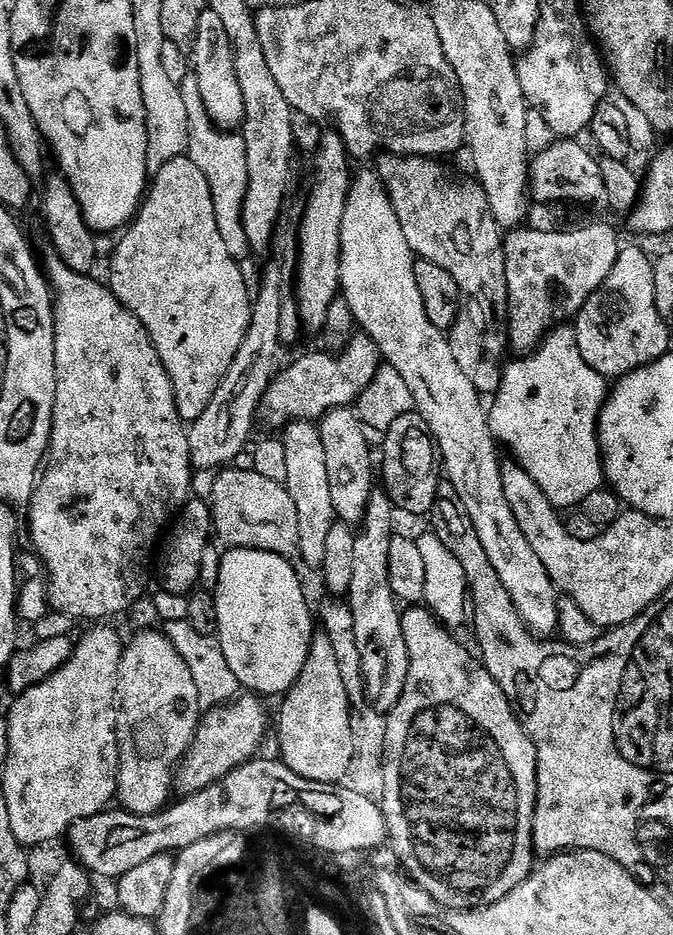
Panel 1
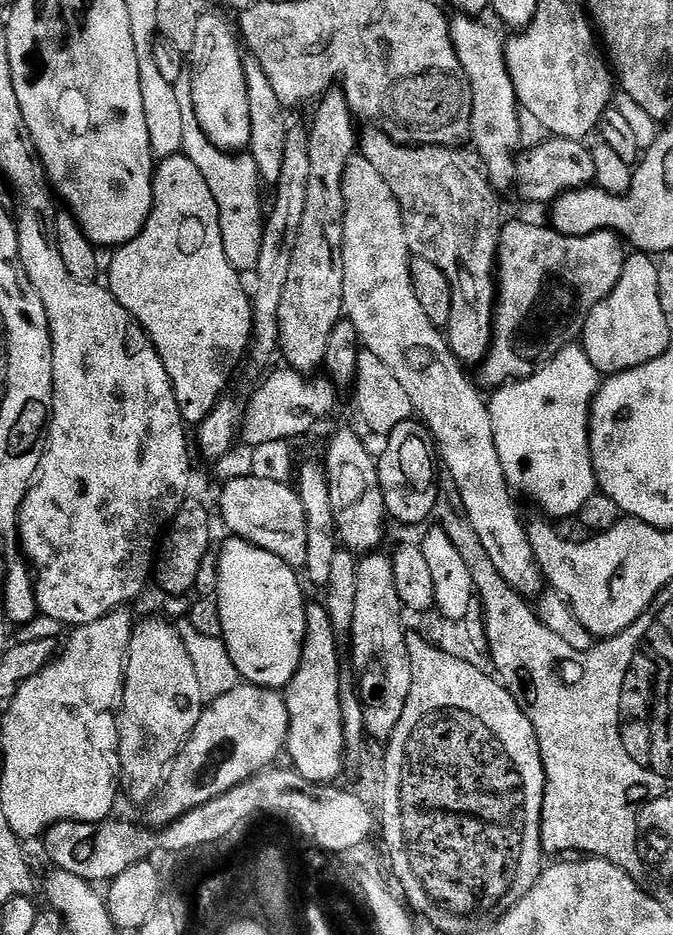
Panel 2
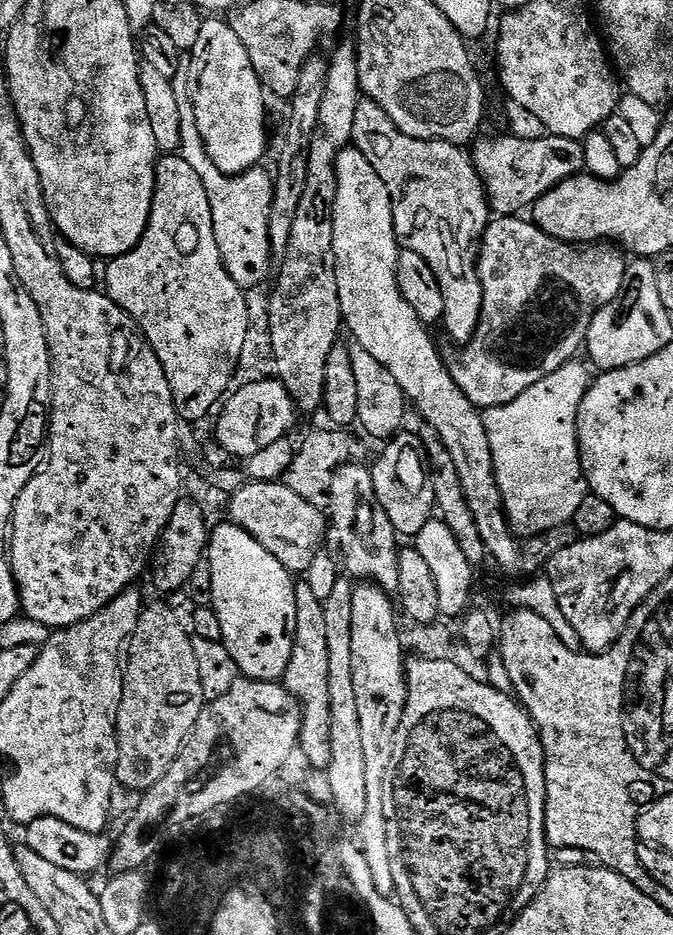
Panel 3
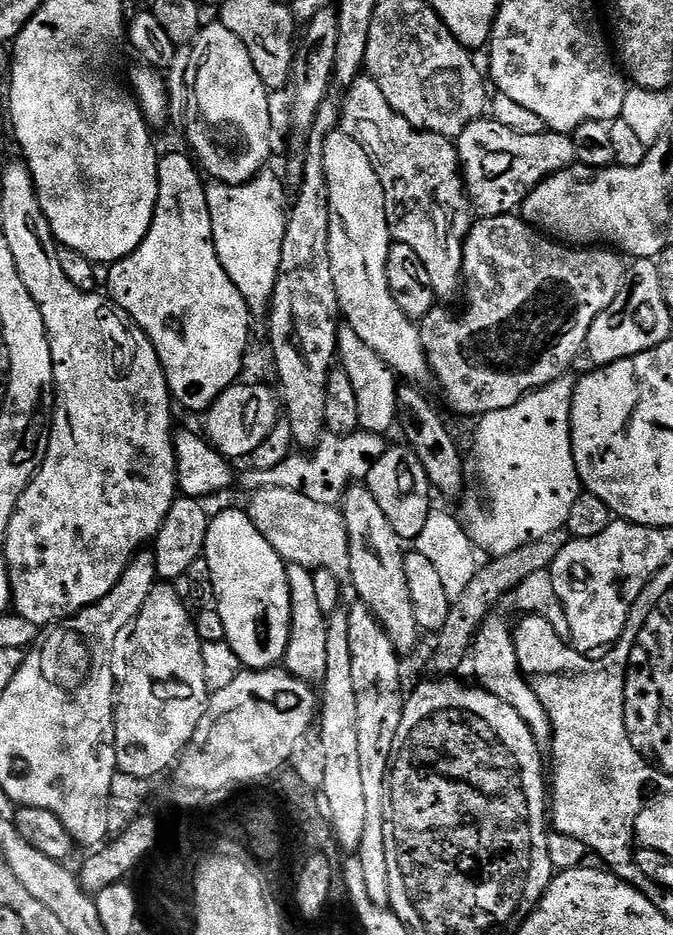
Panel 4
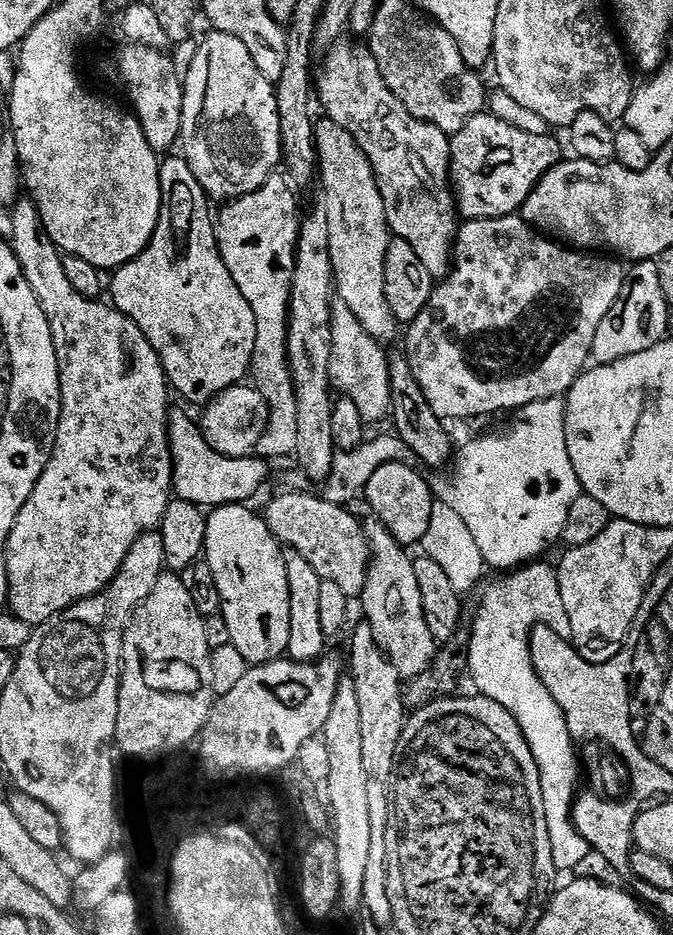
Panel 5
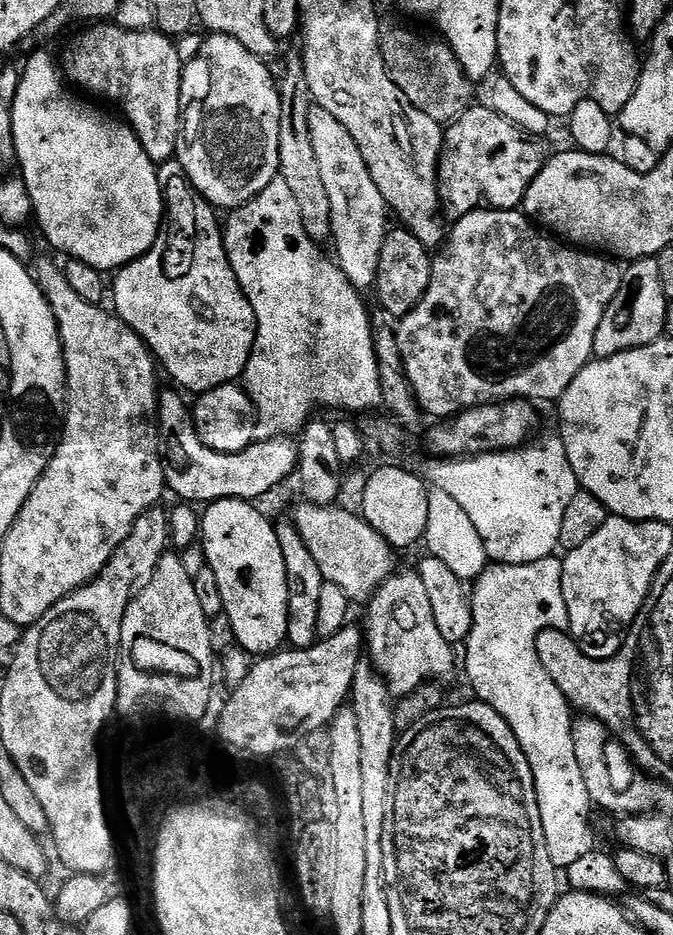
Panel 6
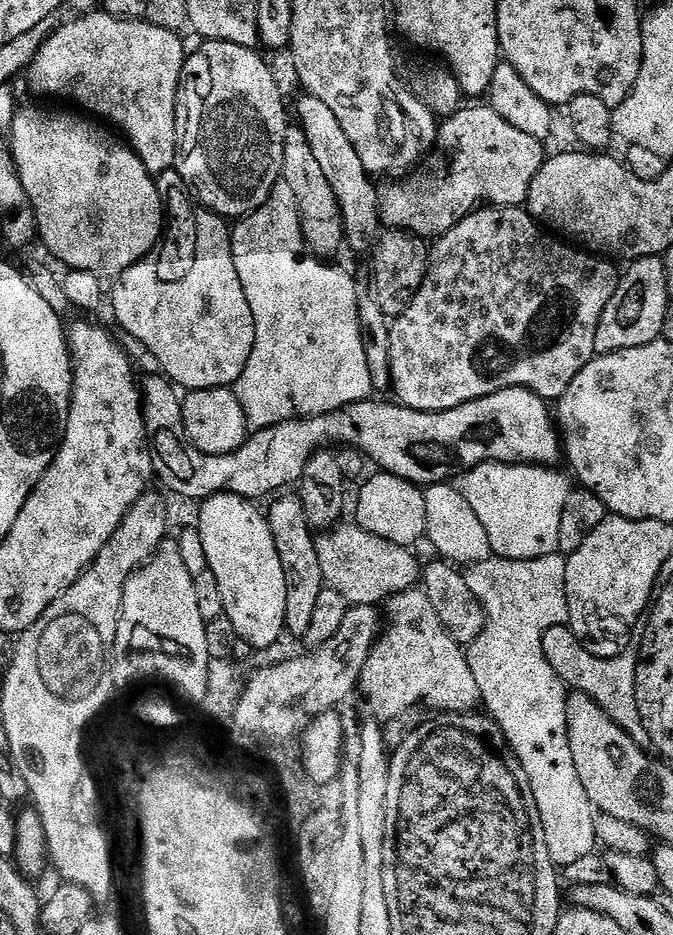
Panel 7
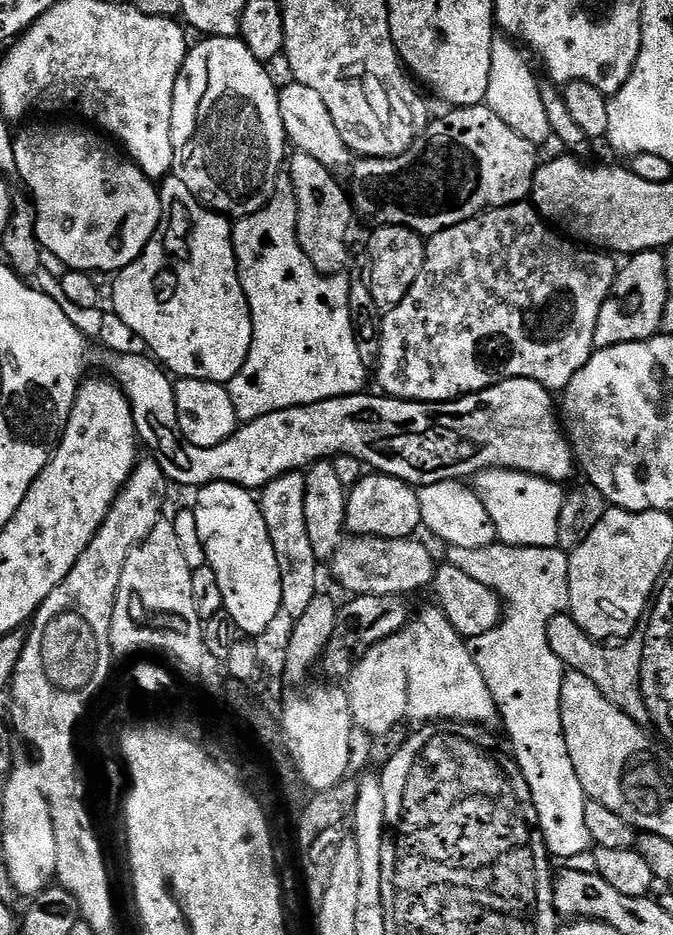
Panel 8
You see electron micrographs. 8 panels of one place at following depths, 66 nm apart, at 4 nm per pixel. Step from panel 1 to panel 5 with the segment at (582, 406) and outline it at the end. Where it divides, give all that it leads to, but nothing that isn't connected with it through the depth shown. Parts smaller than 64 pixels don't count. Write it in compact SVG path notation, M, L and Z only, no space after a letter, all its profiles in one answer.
M535 400L519 409L512 418L501 432L480 436L470 441L461 452L459 449L450 465L450 471L433 475L436 477L430 480L433 497L439 503L450 506L450 510L454 510L458 518L466 522L489 569L514 570L543 557L540 555L555 540L559 541L563 537L570 505L574 498L582 495L578 474L574 474L574 462L570 462L570 450L566 450L564 400Z

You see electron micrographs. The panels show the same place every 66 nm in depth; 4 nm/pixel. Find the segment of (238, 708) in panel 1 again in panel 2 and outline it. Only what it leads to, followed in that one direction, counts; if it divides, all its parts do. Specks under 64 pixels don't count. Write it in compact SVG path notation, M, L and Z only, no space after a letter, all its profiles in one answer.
M240 682L200 713L194 730L180 747L155 796L147 805L148 820L152 823L149 825L156 830L165 828L182 818L182 814L273 767L287 743L288 711L283 695L270 688Z

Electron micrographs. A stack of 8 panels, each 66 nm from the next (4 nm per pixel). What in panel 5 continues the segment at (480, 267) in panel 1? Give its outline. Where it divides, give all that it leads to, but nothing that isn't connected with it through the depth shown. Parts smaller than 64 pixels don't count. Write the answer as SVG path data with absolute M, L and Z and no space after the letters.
M337 42L323 53L324 65L319 65L314 88L318 93L318 104L324 107L323 115L329 120L338 122L358 142L366 154L376 176L376 185L384 199L384 209L391 235L398 240L410 242L414 254L434 278L448 275L452 262L452 250L458 231L458 209L456 198L450 183L450 136L438 130L438 126L427 124L425 120L414 118L398 102L396 95L388 89L382 78L382 70L372 56L371 47L359 48L356 44Z

